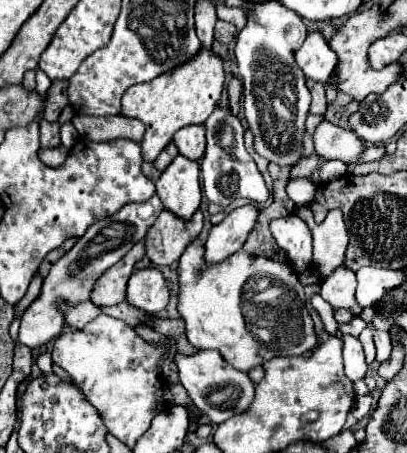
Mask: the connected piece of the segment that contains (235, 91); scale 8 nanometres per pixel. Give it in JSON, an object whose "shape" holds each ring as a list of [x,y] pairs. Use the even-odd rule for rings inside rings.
{"shape":[[[234,77],[234,79],[228,83],[228,99],[230,99],[230,111],[232,111],[232,115],[238,115],[238,111],[240,111],[242,91],[244,91],[242,81],[240,81],[238,77]]]}

